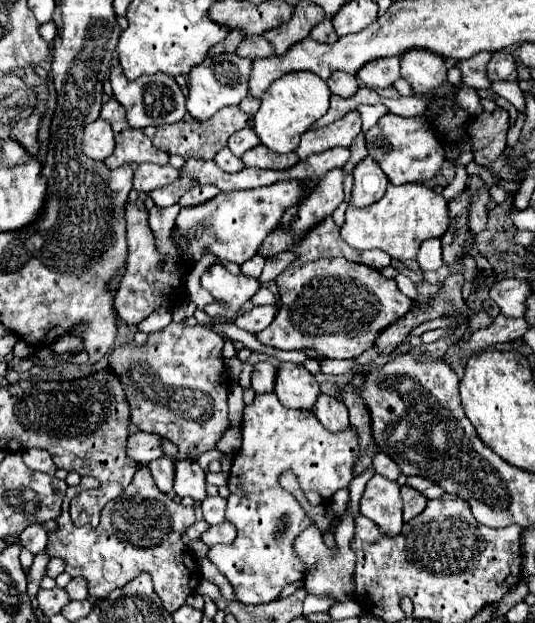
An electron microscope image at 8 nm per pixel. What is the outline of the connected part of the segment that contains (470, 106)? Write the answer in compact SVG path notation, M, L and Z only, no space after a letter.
M461 87L461 91L459 91L457 97L455 97L455 103L457 103L463 111L467 111L469 115L479 115L479 113L483 111L481 101L479 101L479 97L477 97L477 91L475 91L473 87Z

